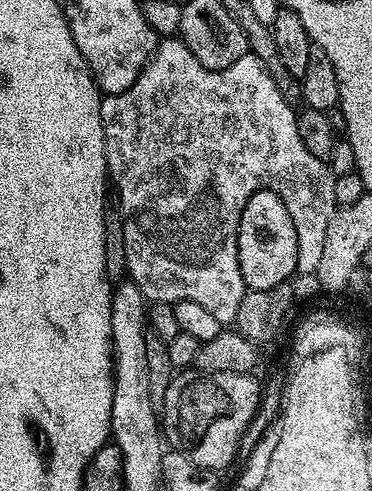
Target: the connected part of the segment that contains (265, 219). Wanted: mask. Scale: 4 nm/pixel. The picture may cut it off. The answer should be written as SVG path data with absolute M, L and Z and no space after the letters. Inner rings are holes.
M255 191L253 197L245 201L245 209L239 218L237 229L237 261L241 265L243 286L247 291L273 289L273 285L288 282L296 274L298 265L297 229L285 201L277 193Z

